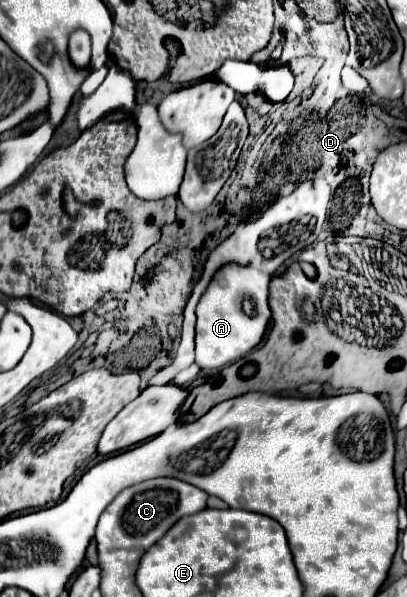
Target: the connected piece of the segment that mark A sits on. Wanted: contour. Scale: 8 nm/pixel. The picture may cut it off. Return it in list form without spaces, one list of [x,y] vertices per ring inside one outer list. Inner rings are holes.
[[[226,265],[214,275],[196,307],[196,365],[200,369],[222,369],[226,365],[232,365],[260,343],[270,319],[264,287],[268,283],[270,275],[238,265]],[[248,287],[254,287],[254,315],[248,315],[242,305],[244,299],[250,297]]]

